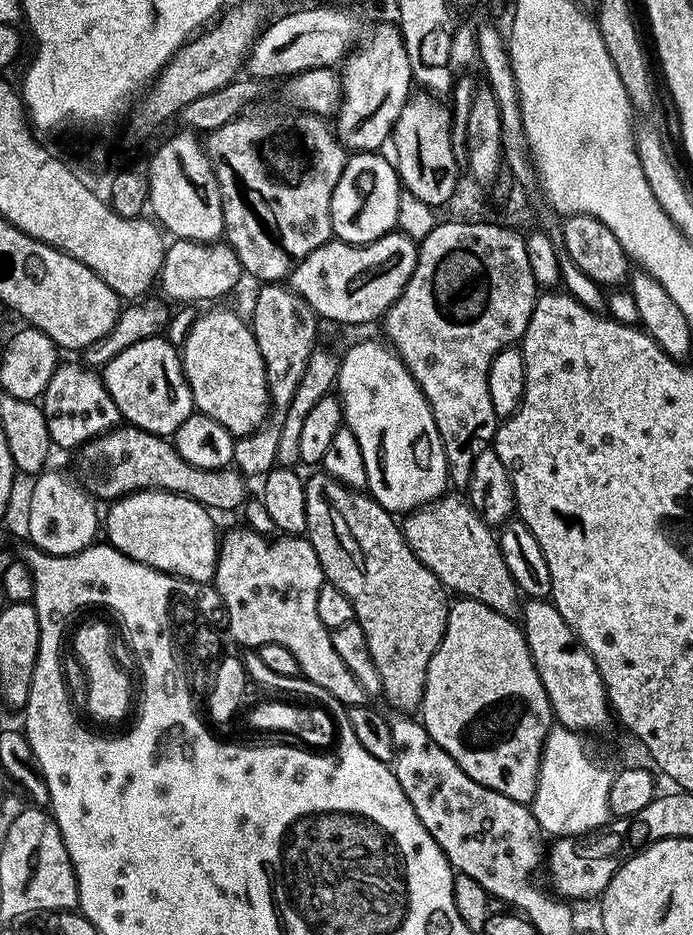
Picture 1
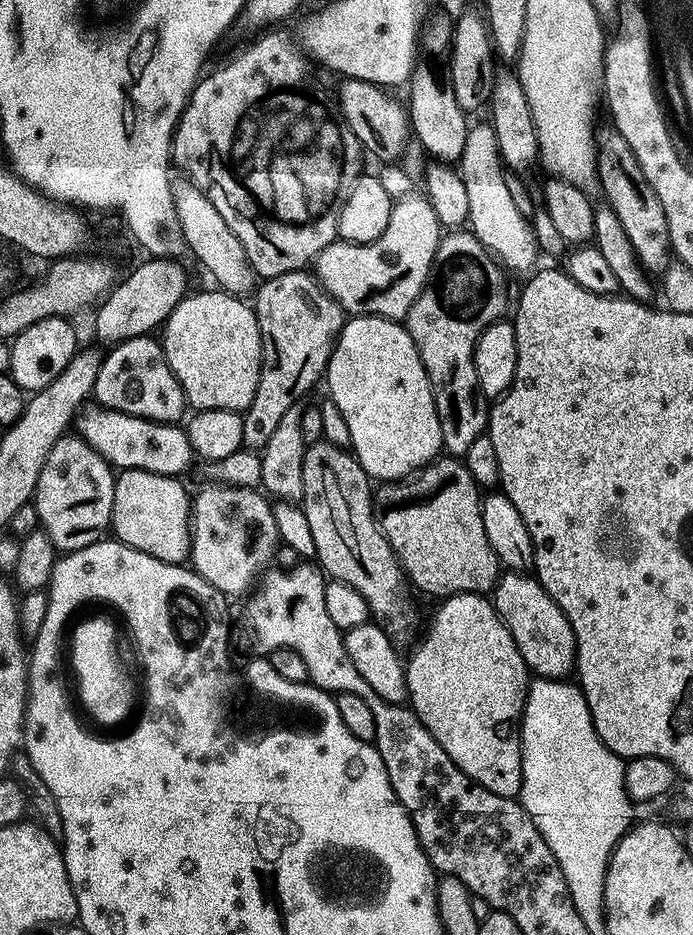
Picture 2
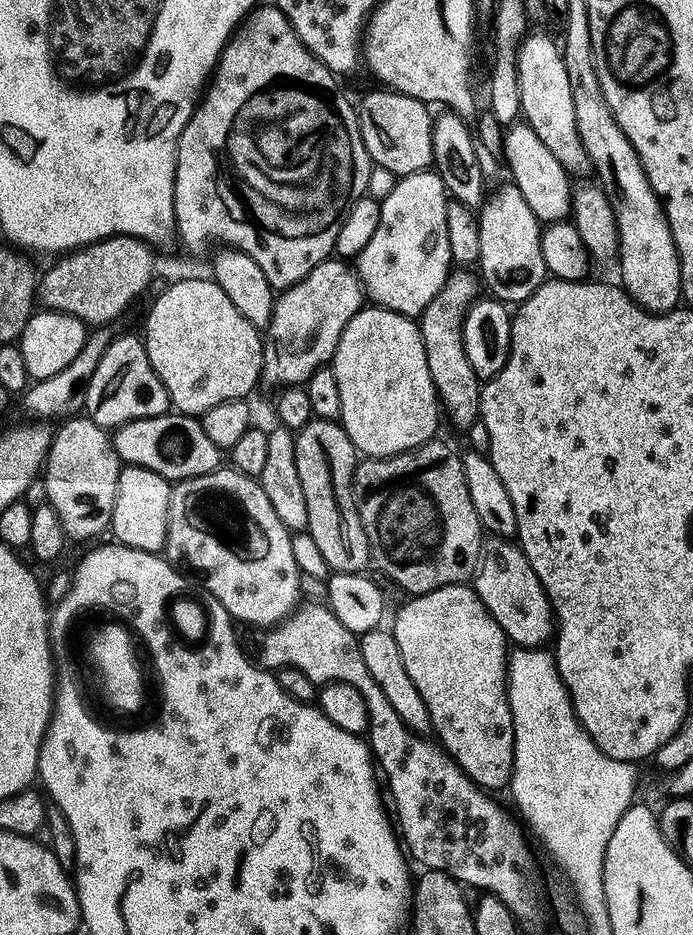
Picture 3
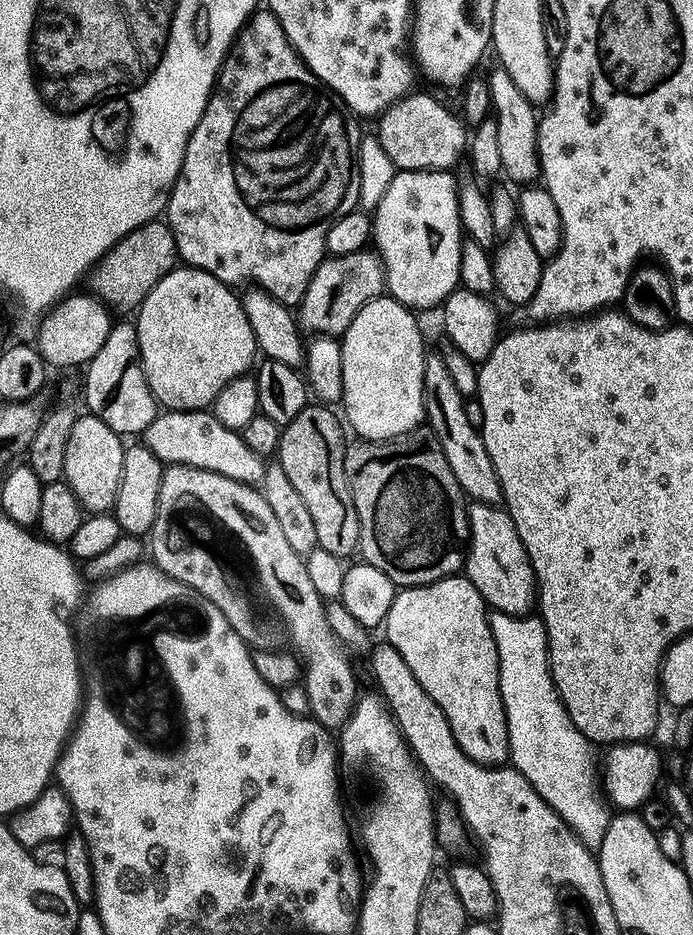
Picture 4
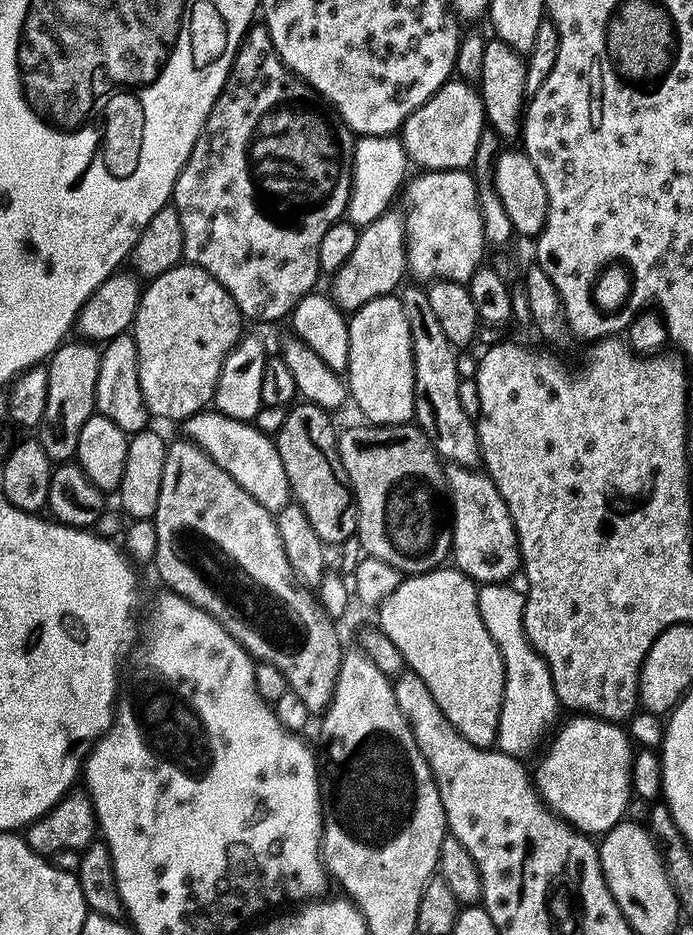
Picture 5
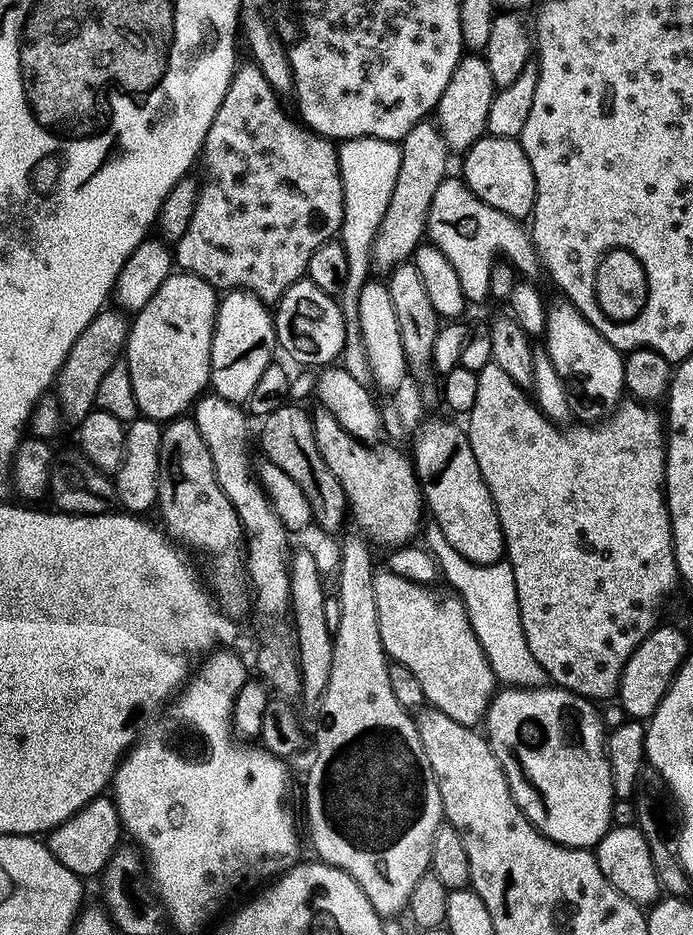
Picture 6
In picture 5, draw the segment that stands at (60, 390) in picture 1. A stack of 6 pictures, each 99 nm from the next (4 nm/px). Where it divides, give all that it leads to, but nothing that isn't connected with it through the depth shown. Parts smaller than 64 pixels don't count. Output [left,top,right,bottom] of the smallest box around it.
[182,410,290,514]

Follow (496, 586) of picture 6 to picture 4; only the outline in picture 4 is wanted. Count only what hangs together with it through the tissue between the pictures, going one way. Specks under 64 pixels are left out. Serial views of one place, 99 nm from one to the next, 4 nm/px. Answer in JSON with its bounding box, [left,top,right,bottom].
[488,610,610,849]

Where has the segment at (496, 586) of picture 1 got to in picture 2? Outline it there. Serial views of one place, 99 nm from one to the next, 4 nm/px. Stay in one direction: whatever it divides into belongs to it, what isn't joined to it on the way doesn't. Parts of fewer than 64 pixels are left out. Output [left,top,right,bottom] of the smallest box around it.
[378,455,502,598]

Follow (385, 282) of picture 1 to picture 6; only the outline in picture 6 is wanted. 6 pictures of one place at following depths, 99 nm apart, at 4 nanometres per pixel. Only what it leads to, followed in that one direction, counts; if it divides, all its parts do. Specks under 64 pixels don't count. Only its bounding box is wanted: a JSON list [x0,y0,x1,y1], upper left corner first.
[426,177,539,304]

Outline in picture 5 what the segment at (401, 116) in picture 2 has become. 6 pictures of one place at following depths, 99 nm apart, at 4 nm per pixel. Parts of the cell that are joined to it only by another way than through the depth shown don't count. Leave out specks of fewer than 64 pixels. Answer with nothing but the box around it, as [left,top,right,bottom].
[398,78,486,171]

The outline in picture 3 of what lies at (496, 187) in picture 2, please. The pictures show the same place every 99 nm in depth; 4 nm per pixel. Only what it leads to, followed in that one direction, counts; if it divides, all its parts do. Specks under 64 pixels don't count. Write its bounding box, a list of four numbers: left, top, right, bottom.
[478,182,549,306]

